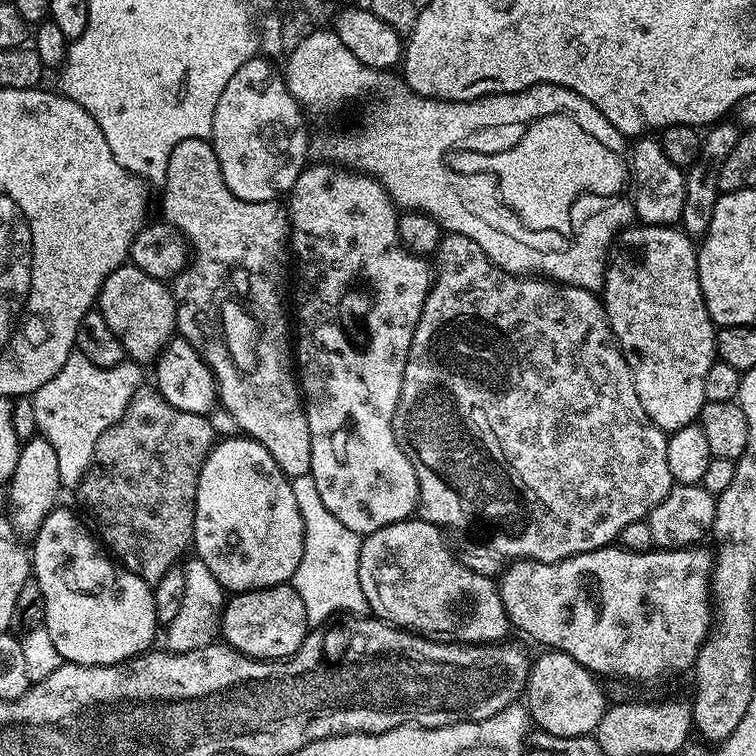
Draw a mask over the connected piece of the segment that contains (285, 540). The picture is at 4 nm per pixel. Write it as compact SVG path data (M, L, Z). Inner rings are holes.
M237 434L213 444L212 453L206 458L206 462L202 466L202 474L198 478L192 539L194 541L194 552L196 548L195 555L202 562L206 562L206 566L210 566L210 574L214 574L214 578L218 578L220 585L229 593L249 592L255 588L269 588L270 586L278 586L291 581L292 575L298 570L298 562L302 562L302 550L304 549L302 514L298 514L298 502L294 498L292 480L284 475L284 471L278 466L278 462L274 462L274 458L270 458L268 451L259 442Z

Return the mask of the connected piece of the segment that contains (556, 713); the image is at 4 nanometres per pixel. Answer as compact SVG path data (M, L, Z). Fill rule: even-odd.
M555 650L541 651L541 656L531 661L528 669L526 707L531 720L541 732L562 738L592 736L606 709L604 692L595 675L570 654Z

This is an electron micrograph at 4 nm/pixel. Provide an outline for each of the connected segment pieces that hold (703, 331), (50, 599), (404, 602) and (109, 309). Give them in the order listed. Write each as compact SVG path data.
M643 223L639 226L628 226L620 233L611 249L608 270L604 274L604 313L608 316L626 362L632 368L638 402L642 402L642 410L646 410L652 424L666 434L682 430L687 424L697 423L706 403L706 374L718 359L717 325L713 324L704 305L704 295L698 278L697 251L693 237L687 236L679 227Z
M57 506L34 537L31 571L42 586L42 627L49 632L64 662L120 664L153 647L158 625L152 588L113 559L81 520L70 509Z
M407 518L361 539L358 582L362 582L368 612L377 620L417 634L435 634L466 644L503 641L510 625L497 581L462 566L443 534L435 524Z
M131 262L106 278L100 288L98 311L106 318L110 330L118 334L125 357L141 366L151 365L176 332L176 303L171 287L163 280L150 278L150 274Z

